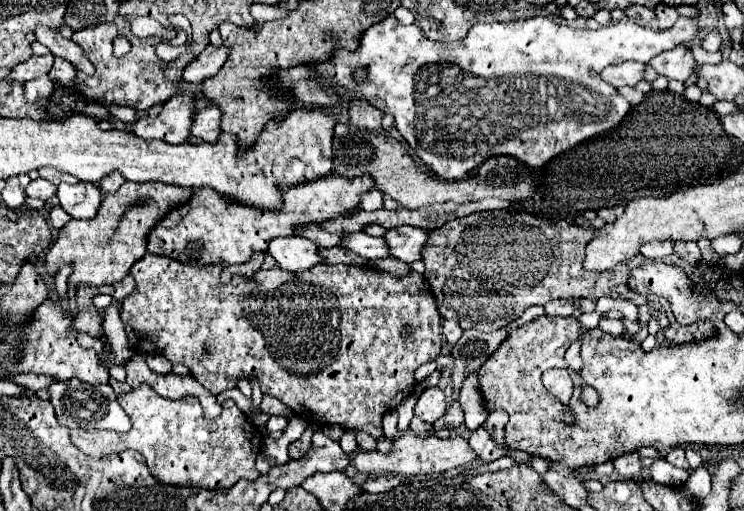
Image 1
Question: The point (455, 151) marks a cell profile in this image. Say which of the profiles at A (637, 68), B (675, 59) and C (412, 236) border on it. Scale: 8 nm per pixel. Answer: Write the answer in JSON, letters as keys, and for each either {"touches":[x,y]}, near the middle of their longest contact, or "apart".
{"A":{"touches":[616,64]},"B":{"touches":[666,50]},"C":"apart"}

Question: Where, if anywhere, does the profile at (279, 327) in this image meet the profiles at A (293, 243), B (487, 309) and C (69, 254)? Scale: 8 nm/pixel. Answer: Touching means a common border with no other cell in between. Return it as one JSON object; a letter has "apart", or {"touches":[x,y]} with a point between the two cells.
{"A":{"touches":[298,271]},"B":{"touches":[432,295]},"C":{"touches":[135,261]}}

